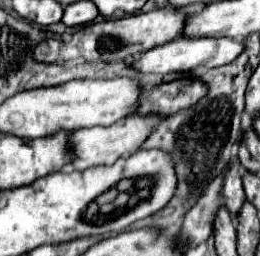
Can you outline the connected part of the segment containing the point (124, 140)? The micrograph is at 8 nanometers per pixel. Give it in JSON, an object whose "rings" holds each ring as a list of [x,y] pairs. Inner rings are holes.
{"rings":[[[128,115],[126,119],[120,119],[118,123],[110,125],[110,127],[90,127],[90,129],[78,129],[70,143],[72,143],[72,153],[74,153],[74,163],[72,167],[82,171],[86,167],[94,167],[94,165],[110,165],[114,163],[118,157],[122,155],[130,155],[136,153],[140,149],[140,145],[150,137],[150,133],[154,131],[154,127],[162,121],[160,115]]]}

